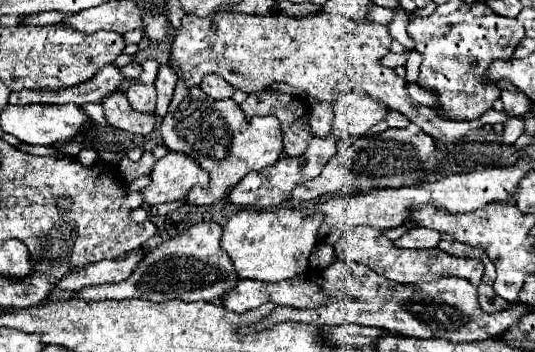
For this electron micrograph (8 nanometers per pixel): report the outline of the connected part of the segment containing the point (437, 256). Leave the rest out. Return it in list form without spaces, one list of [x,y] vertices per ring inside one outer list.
[[[356,227],[348,233],[342,235],[342,239],[334,245],[336,257],[338,259],[346,259],[346,261],[356,261],[362,263],[366,267],[370,267],[372,271],[376,271],[378,275],[384,275],[386,279],[392,279],[396,283],[420,283],[420,281],[434,281],[438,277],[460,277],[460,279],[468,279],[474,287],[480,285],[482,273],[484,273],[484,265],[480,259],[472,259],[472,257],[456,257],[450,253],[444,253],[442,249],[398,249],[392,245],[392,241],[388,237],[384,237],[382,231],[372,229],[372,227]]]

